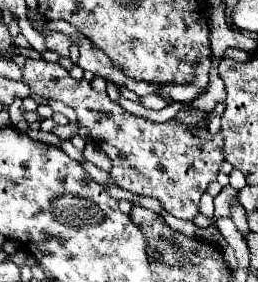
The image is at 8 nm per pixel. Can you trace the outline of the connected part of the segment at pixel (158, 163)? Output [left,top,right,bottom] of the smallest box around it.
[21,59,225,219]

